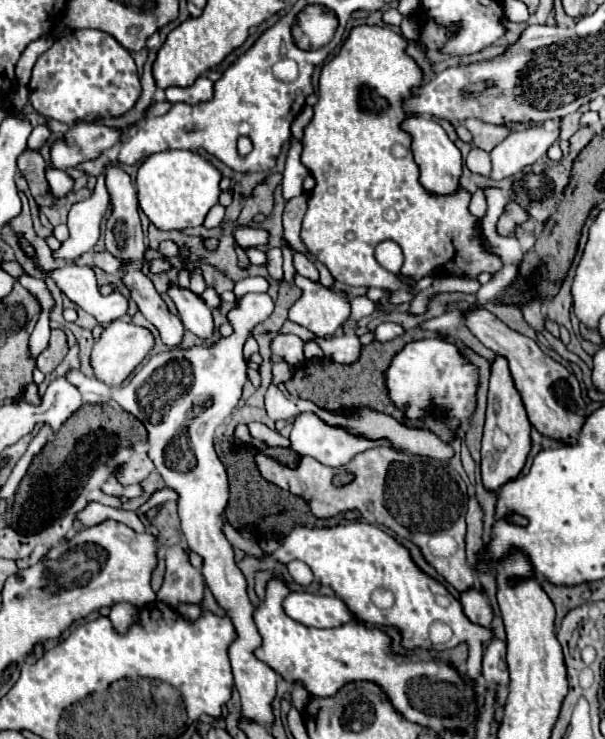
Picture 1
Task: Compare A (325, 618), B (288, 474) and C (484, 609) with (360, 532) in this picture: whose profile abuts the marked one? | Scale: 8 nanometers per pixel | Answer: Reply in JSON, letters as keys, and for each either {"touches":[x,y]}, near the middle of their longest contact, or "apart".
{"A":{"touches":[347,606]},"B":{"touches":[376,525]},"C":{"touches":[470,620]}}

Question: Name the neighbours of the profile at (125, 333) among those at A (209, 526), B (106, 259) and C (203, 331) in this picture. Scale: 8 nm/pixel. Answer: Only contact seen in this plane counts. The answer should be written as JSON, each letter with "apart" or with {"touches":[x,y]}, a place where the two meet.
{"A":{"touches":[107,385]},"B":"apart","C":"apart"}

